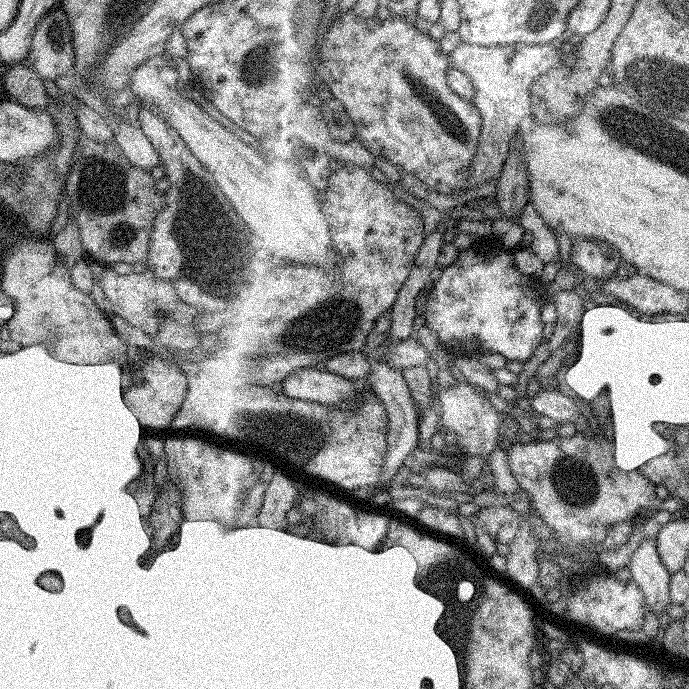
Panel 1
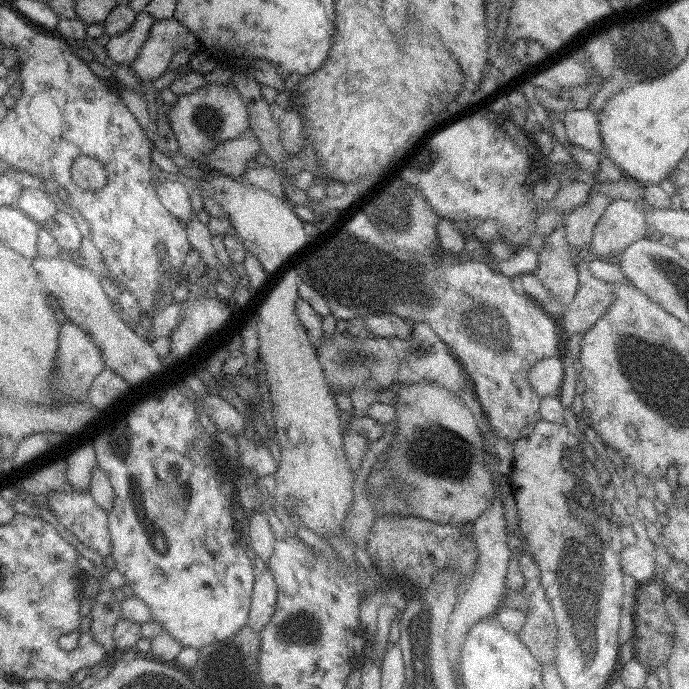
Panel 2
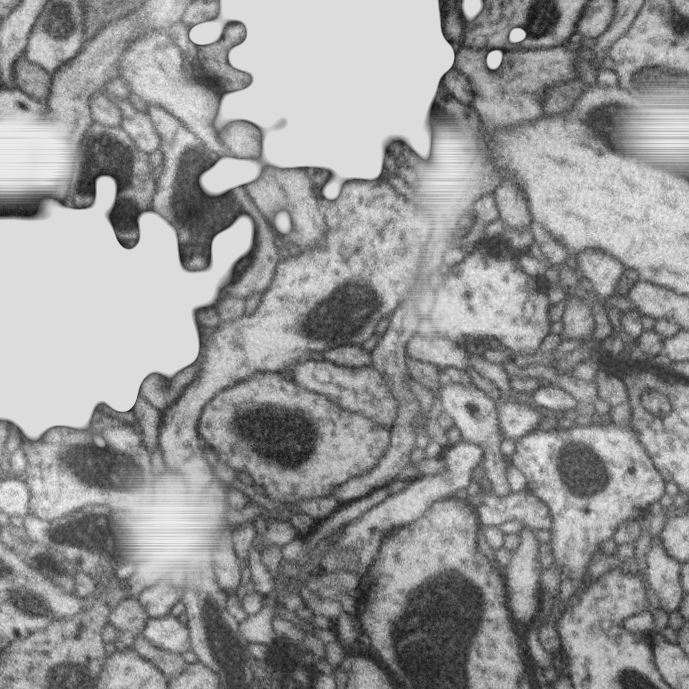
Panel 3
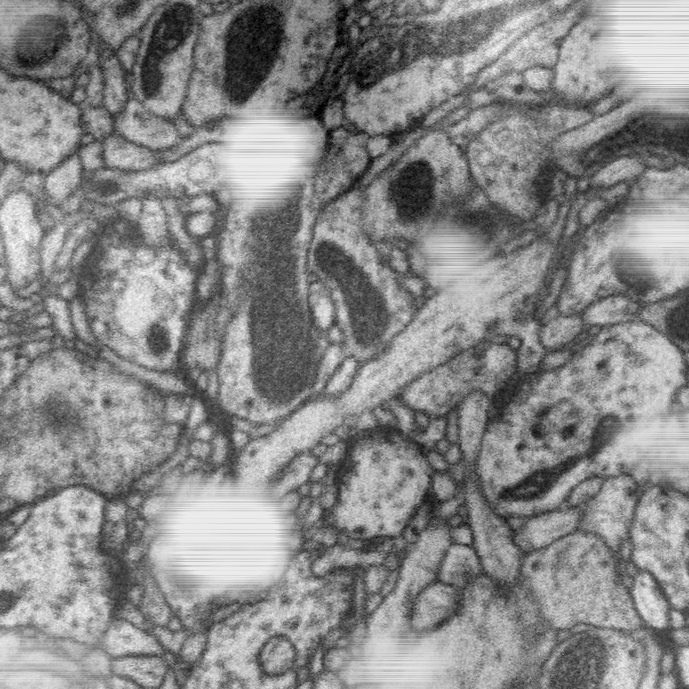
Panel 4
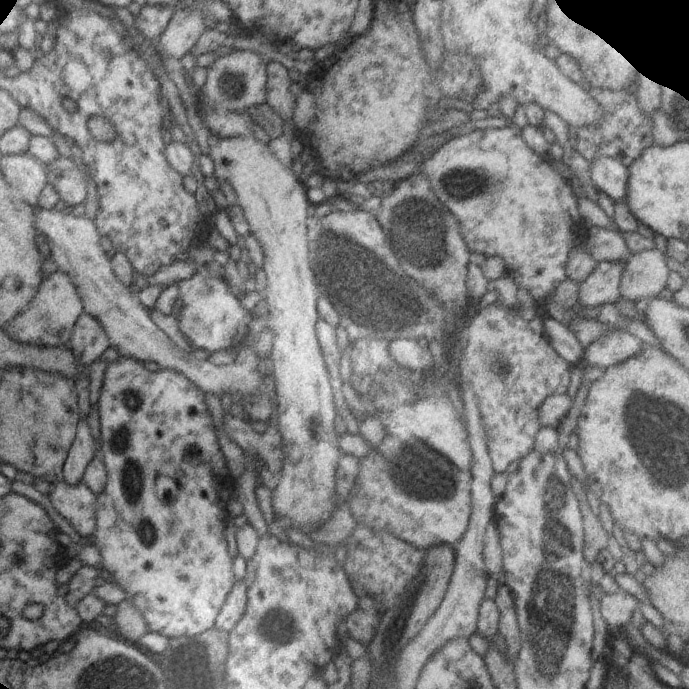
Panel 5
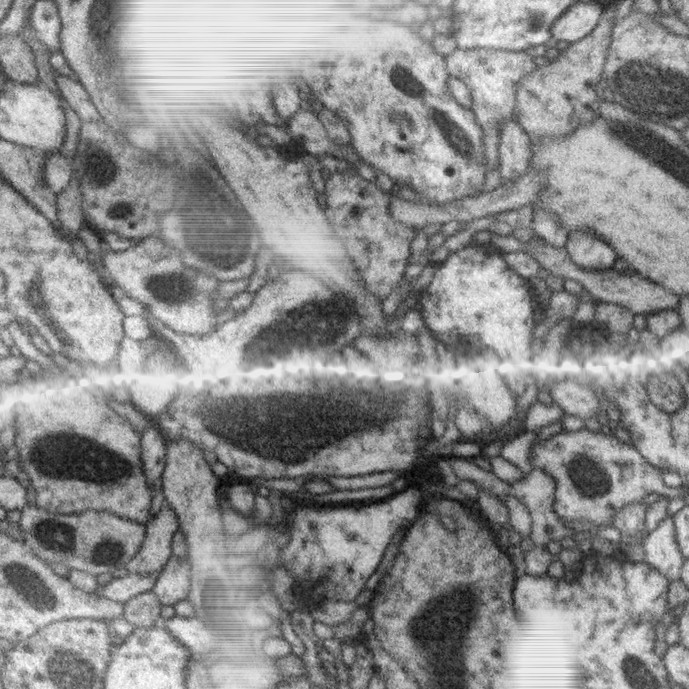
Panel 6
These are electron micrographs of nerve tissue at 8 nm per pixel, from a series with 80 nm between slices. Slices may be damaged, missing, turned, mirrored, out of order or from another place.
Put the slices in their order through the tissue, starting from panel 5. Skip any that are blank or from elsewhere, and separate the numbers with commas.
5, 2, 4, 6, 1, 3

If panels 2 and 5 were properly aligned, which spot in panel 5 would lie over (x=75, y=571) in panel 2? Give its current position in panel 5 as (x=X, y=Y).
(x=54, y=544)

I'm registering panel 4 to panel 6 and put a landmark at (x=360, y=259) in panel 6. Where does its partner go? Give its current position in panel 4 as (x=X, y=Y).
(x=429, y=374)

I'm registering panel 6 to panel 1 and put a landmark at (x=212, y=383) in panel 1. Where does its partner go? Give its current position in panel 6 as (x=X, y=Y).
(x=209, y=358)

